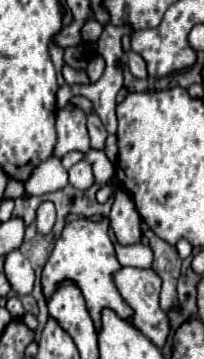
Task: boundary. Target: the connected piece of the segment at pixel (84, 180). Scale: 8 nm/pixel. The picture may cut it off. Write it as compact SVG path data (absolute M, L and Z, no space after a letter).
M80 160L78 164L74 164L70 170L70 184L78 190L86 190L94 184L94 176L92 176L92 166L86 160Z

